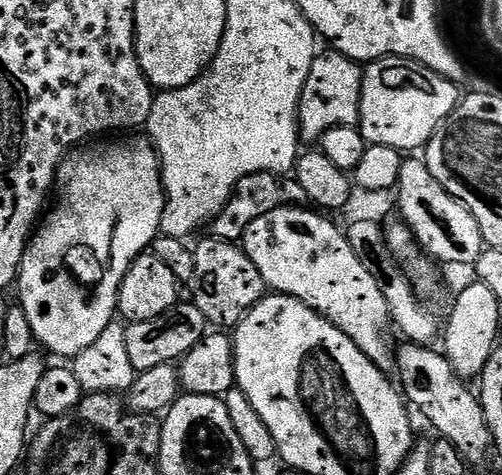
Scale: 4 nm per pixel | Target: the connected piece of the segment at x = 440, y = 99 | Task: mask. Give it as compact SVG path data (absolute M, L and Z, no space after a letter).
M381 57L365 66L357 128L367 143L399 151L421 150L452 115L460 100L459 86L408 57Z

